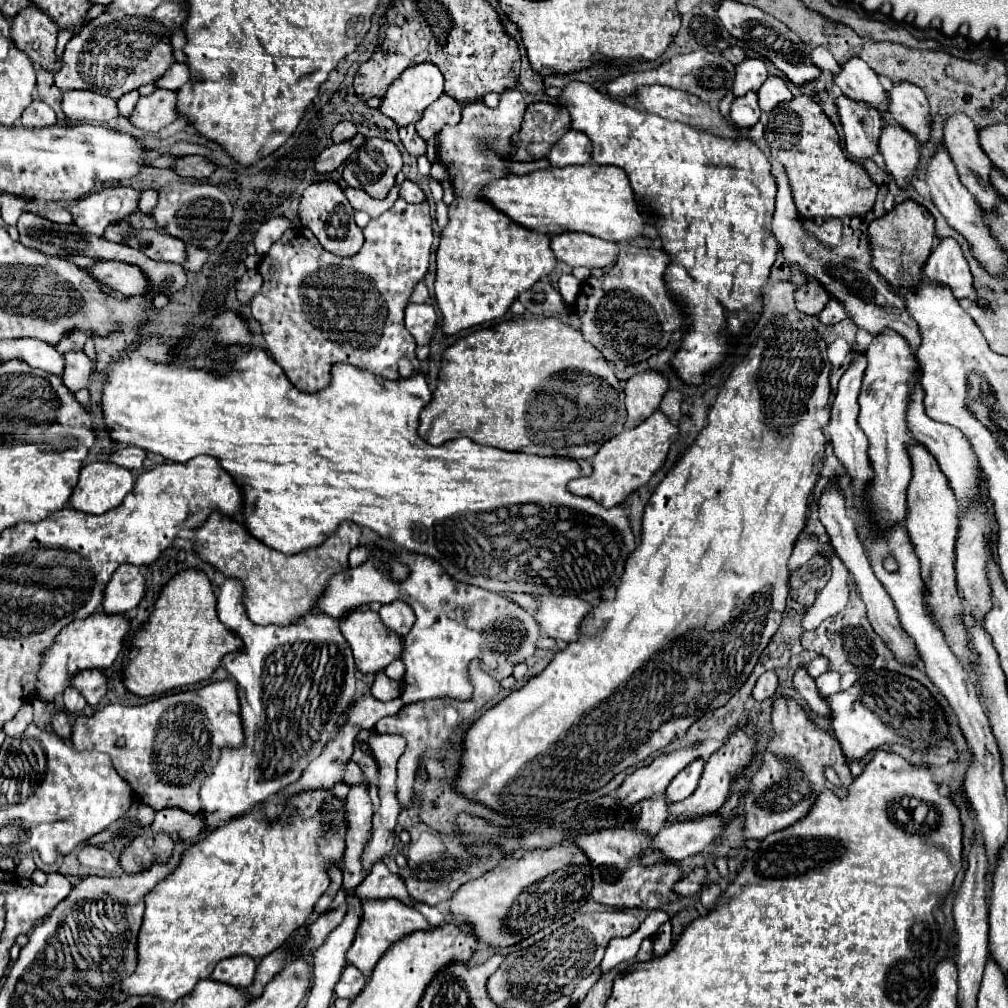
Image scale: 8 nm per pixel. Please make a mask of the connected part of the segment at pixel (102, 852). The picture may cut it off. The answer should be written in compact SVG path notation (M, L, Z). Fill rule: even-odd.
M83 845L77 851L77 857L83 867L93 867L93 869L99 869L105 873L113 873L119 867L119 861L107 849L103 849L99 845Z

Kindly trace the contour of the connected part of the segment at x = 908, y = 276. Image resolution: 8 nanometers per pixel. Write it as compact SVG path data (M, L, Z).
M905 199L903 203L895 205L893 211L885 213L883 217L871 221L869 225L869 241L873 245L873 265L883 275L889 285L899 291L903 287L917 289L921 281L921 265L927 261L935 239L935 219L933 215L913 199Z

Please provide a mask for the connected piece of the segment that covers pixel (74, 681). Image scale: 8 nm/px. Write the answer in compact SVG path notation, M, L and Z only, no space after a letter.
M101 669L95 671L79 671L71 677L69 687L75 687L89 705L97 705L107 695L107 675Z

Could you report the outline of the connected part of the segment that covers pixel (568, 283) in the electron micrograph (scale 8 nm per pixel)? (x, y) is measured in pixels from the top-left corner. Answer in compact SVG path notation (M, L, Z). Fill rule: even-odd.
M563 275L559 279L559 293L567 303L573 303L573 299L579 295L579 287L581 287L581 281L575 279L573 275Z

